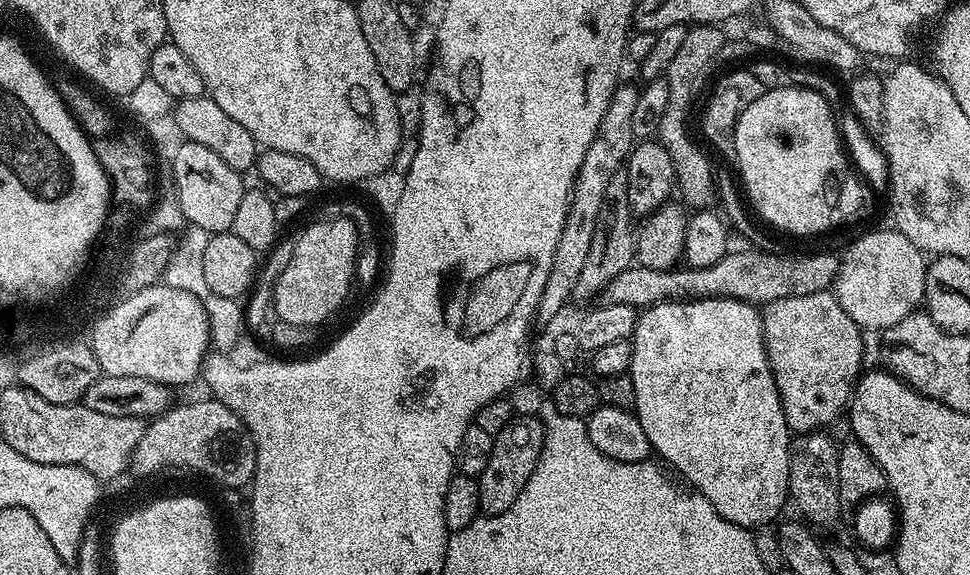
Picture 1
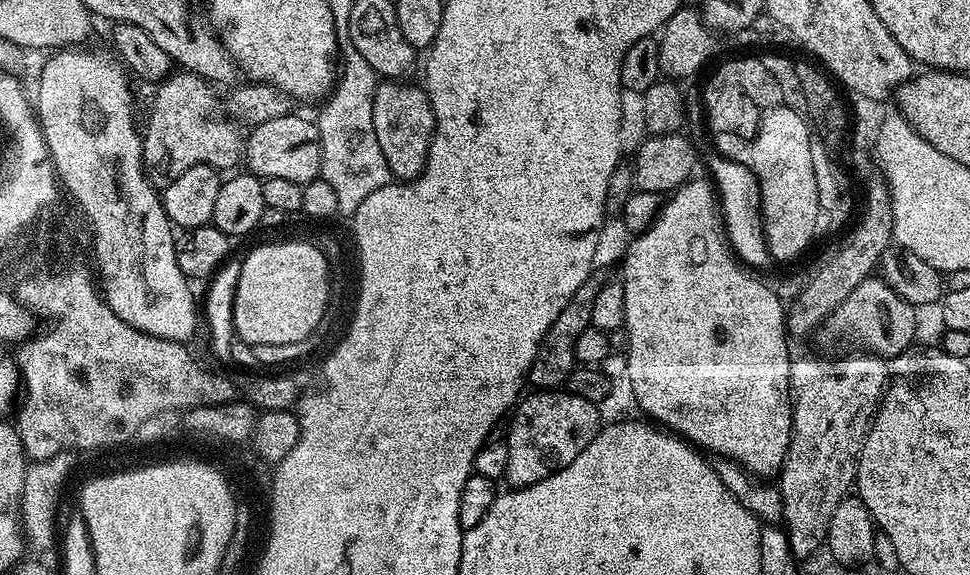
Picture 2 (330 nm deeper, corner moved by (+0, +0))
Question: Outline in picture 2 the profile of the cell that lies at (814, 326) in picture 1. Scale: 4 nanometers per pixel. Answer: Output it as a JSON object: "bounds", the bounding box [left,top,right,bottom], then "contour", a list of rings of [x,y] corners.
{"bounds":[826,274,917,358],"contour":[[[873,274],[868,279],[858,282],[846,302],[834,309],[826,321],[826,329],[836,340],[853,340],[861,344],[861,349],[881,358],[891,358],[913,347],[916,336],[917,309],[906,302],[879,275]]]}

